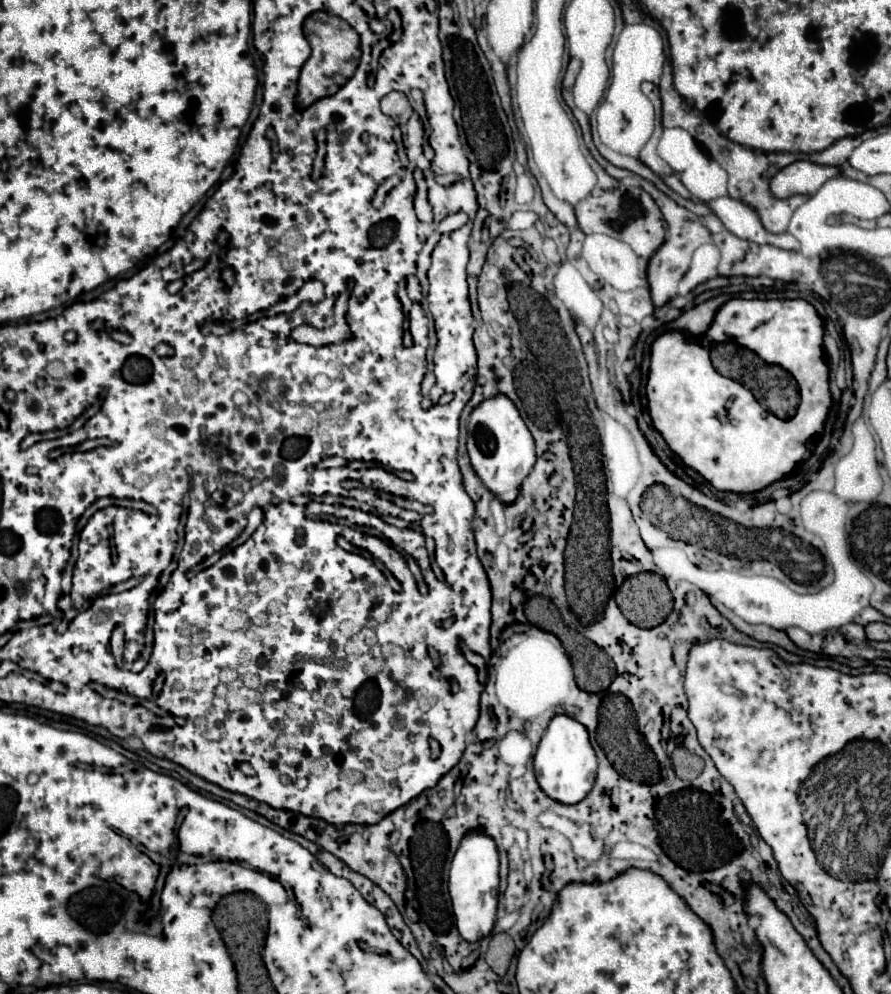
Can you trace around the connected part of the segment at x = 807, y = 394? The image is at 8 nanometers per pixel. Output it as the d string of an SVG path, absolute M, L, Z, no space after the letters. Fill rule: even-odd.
M729 300L719 308L711 330L703 336L703 342L687 346L679 334L661 334L651 348L651 368L647 380L647 398L649 412L655 430L665 438L667 446L693 470L697 470L705 480L709 480L717 490L747 494L759 492L773 482L789 474L799 462L809 458L811 440L823 432L825 418L831 408L829 392L829 366L823 350L823 320L817 310L805 300ZM767 322L767 330L757 330ZM711 340L735 340L737 344L753 350L757 356L763 356L767 364L777 364L795 374L795 380L801 390L801 406L795 418L781 420L771 416L761 406L753 394L742 384L719 374L713 367L707 344Z

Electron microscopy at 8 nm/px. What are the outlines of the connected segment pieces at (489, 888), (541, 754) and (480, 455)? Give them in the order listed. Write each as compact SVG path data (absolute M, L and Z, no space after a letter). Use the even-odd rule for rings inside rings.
M481 828L469 830L459 844L459 850L449 870L449 894L453 900L453 912L457 918L459 934L467 942L477 942L489 936L495 924L495 912L497 912L499 856L497 856L495 840L487 836Z
M555 716L535 752L535 776L541 790L551 800L567 806L581 802L591 792L597 776L597 758L589 742L587 728L569 716Z
M495 396L479 404L469 418L469 438L467 452L475 474L483 486L493 492L501 502L513 504L519 496L519 486L535 466L535 442L527 430L523 418L519 416L515 404L507 396Z

